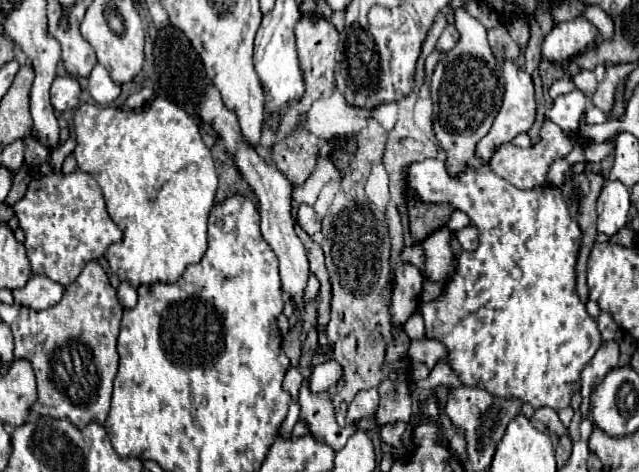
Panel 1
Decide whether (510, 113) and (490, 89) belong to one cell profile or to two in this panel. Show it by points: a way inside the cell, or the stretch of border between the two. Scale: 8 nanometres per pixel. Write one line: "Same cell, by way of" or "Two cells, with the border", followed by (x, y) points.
Two cells, with the border (476, 154), (479, 140), (489, 133), (501, 109), (504, 83), (501, 77), (500, 65)

